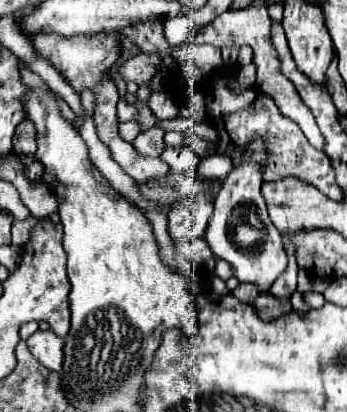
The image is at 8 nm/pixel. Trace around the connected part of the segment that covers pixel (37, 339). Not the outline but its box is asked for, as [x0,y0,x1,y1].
[27,331,65,371]

